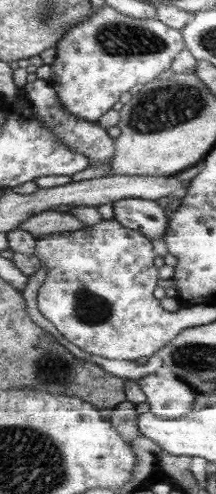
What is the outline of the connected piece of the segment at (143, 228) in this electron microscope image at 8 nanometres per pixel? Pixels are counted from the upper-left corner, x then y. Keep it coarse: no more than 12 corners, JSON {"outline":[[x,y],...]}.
{"outline":[[150,199],[114,201],[114,218],[149,239],[164,239],[169,223]]}

